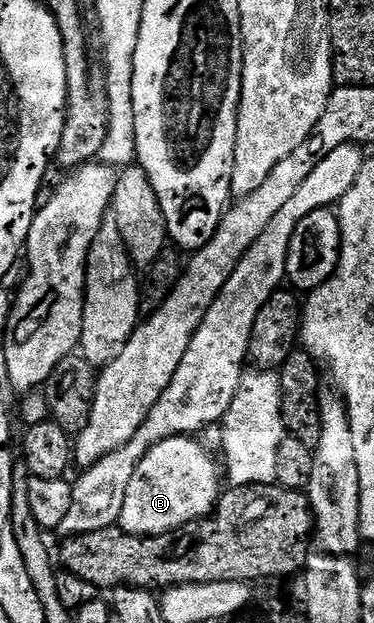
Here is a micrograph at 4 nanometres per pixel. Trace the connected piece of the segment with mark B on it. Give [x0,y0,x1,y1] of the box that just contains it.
[118,437,221,534]

